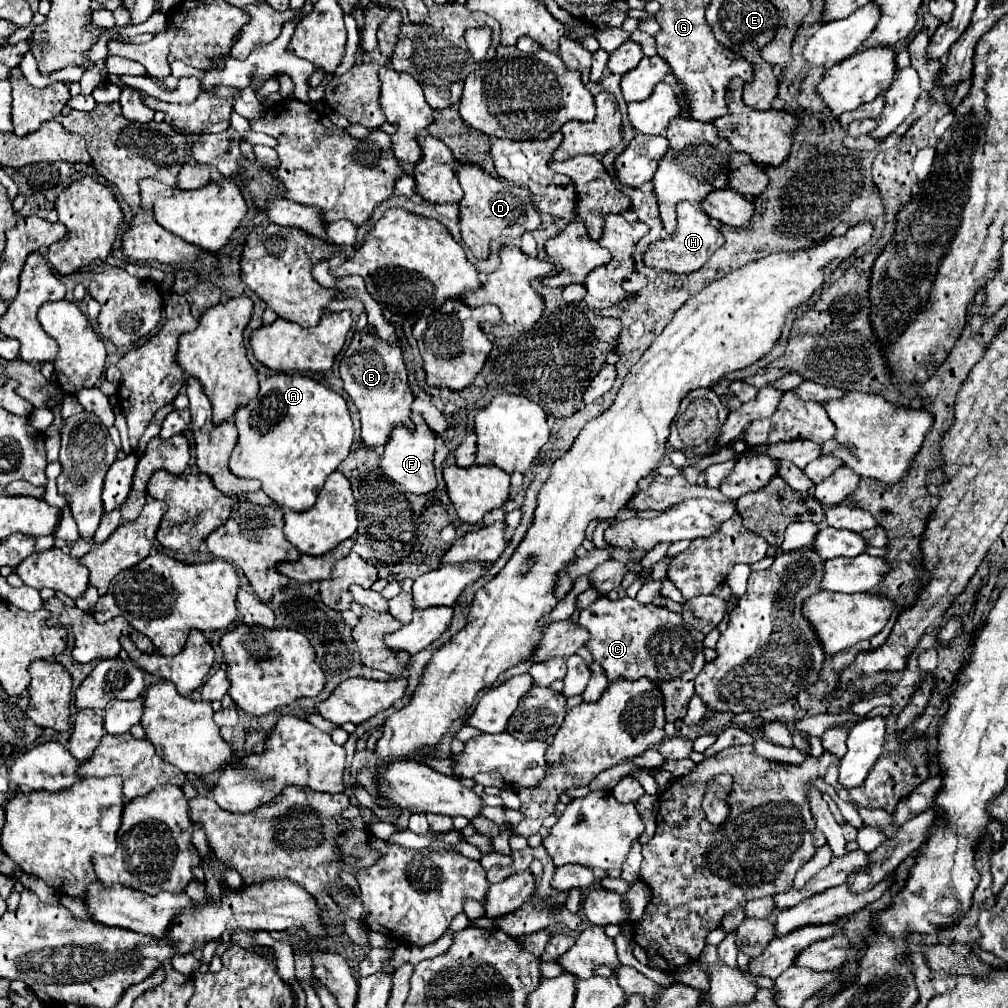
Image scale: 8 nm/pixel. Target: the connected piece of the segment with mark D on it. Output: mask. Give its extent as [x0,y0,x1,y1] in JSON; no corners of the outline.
[456,164,540,260]

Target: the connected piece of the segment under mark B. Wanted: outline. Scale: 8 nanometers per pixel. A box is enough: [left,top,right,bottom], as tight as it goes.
[340,326,414,448]

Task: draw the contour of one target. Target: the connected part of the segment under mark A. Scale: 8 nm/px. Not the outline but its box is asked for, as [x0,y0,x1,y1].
[230,374,354,512]

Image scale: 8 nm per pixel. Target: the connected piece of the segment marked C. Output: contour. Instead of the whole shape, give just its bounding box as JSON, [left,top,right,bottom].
[578,596,706,722]

